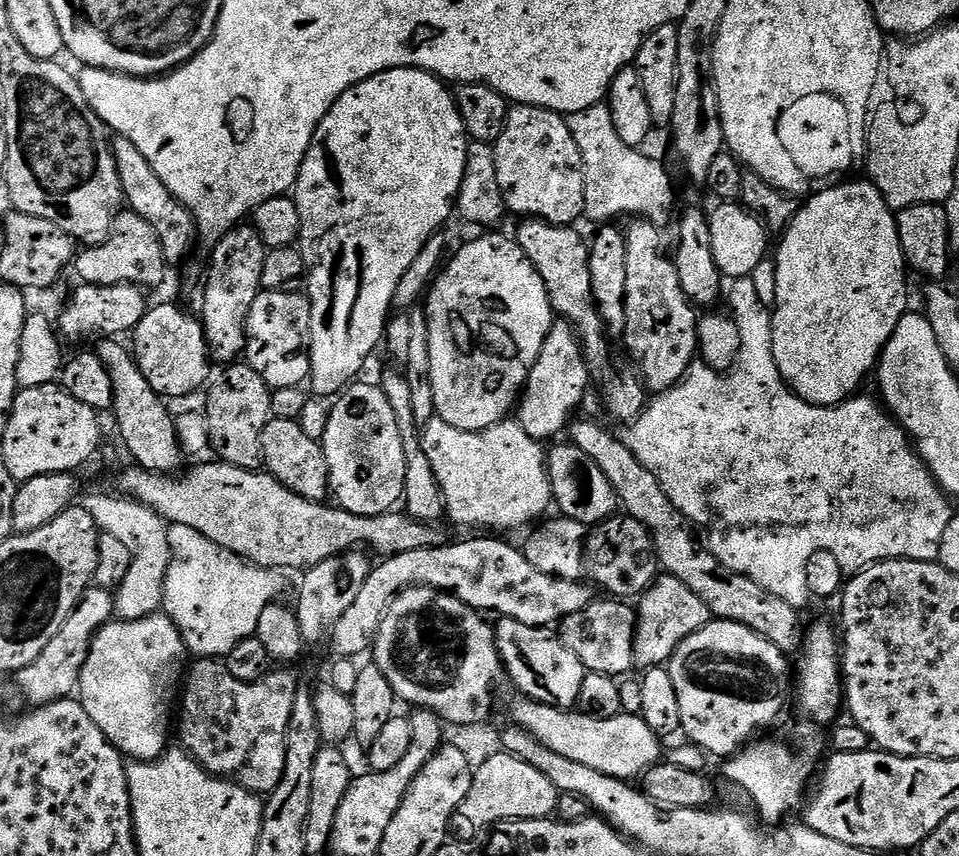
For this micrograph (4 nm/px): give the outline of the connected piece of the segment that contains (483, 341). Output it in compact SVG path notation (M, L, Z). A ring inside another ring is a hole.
M480 234L477 240L472 240L469 244L462 245L461 248L457 250L456 257L454 257L452 261L449 259L447 263L443 265L442 271L433 279L426 293L426 301L428 300L428 308L426 307L426 315L428 318L428 345L430 346L430 374L428 377L434 390L436 416L450 426L454 426L458 430L466 430L467 432L481 432L490 426L500 423L502 420L509 419L511 412L508 411L510 411L511 408L513 411L513 409L517 407L524 384L528 380L530 370L534 366L534 362L546 342L548 331L552 329L554 323L552 303L546 294L546 286L542 282L538 270L534 270L530 258L526 258L526 254L520 249L519 244L516 243L511 235L488 235L492 234Z

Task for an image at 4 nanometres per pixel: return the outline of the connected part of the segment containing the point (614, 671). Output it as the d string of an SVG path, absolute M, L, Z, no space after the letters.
M620 598L593 599L590 606L570 618L560 621L558 635L560 641L574 654L578 654L589 673L624 678L633 671L636 663L636 613L631 603Z

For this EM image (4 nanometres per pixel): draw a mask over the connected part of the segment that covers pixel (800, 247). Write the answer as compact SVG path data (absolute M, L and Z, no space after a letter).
M864 178L864 180L852 180L849 184L842 183L846 182L836 182L831 186L821 187L819 190L813 191L803 201L802 207L782 233L784 241L781 242L780 249L776 253L774 252L776 281L778 282L776 302L770 312L774 330L774 362L778 362L778 370L782 374L785 384L792 391L797 396L801 396L808 404L817 404L820 408L830 408L844 403L859 389L856 387L867 376L869 379L870 373L877 367L880 353L888 345L888 339L894 334L898 322L909 311L908 276L910 277L910 269L904 259L904 251L898 238L896 212L889 206L886 198L877 190L871 179Z

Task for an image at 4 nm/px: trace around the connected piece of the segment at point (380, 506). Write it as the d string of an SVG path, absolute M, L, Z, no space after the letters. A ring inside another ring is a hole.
M353 382L335 397L336 405L328 416L328 425L324 428L322 443L328 467L328 487L331 495L336 496L335 503L350 514L377 516L393 511L403 501L406 482L406 454L404 439L398 430L398 418L386 398L383 388L372 384Z

